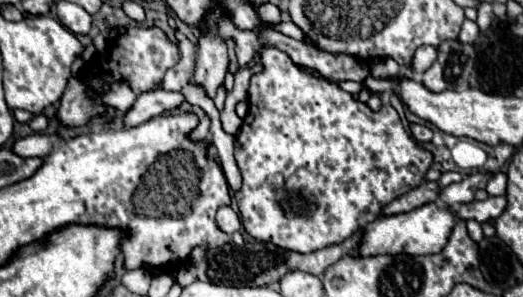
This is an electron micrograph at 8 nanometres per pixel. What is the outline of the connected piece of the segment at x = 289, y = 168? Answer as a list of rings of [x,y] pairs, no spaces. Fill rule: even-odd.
[[[263,44],[259,50],[259,64],[263,66],[263,70],[259,74],[251,76],[251,86],[249,86],[249,114],[243,120],[243,126],[239,128],[237,136],[235,136],[235,160],[237,166],[241,170],[243,176],[243,186],[241,190],[235,194],[239,210],[243,214],[243,226],[247,230],[249,236],[253,236],[255,240],[261,242],[271,242],[279,248],[291,250],[291,252],[315,252],[319,248],[325,246],[333,246],[343,242],[345,238],[349,238],[359,226],[367,226],[369,222],[373,222],[379,212],[383,210],[383,206],[387,206],[391,200],[395,200],[395,196],[401,196],[405,192],[409,192],[411,188],[419,186],[425,180],[425,172],[431,166],[431,154],[427,150],[423,150],[421,146],[417,146],[417,142],[405,132],[401,118],[397,114],[397,110],[393,106],[383,104],[381,110],[371,110],[367,104],[355,100],[349,92],[341,90],[339,84],[335,80],[327,80],[327,78],[315,78],[307,72],[303,72],[285,52],[281,52],[275,46]]]

